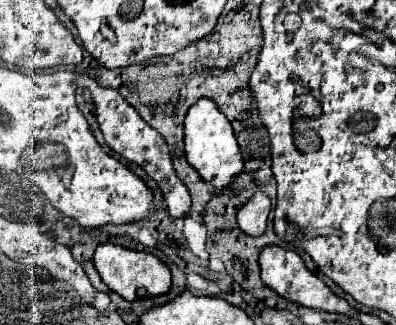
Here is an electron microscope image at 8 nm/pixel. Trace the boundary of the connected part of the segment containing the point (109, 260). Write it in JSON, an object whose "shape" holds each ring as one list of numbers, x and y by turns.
{"shape":[[112,243,100,245,94,253,94,265,96,265,100,277,104,279,104,283,114,293,124,297,126,301,150,299,156,295,164,295,170,291,170,285,172,285,172,275,170,275,170,269,166,263,162,263,152,253,132,251,132,249,126,249,122,245,112,245]]}

